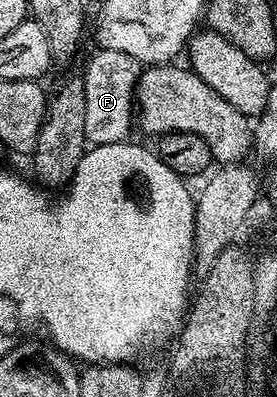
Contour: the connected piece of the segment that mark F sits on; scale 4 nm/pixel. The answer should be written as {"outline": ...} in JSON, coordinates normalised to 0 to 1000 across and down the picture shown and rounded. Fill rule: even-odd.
{"outline":[[[357,121],[350,131],[329,139],[310,184],[292,186],[303,209],[303,340],[329,368],[401,365],[466,348],[469,322],[491,315],[491,227],[505,181],[505,156],[477,139],[448,139],[448,128]]]}

